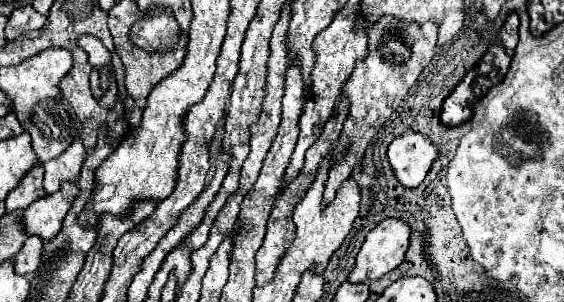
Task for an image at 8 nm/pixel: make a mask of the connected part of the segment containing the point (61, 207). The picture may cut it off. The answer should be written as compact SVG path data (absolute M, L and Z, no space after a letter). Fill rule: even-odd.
M66 181L54 195L46 195L40 201L28 205L22 213L26 235L38 235L42 241L50 241L54 235L58 235L76 195L76 183Z

